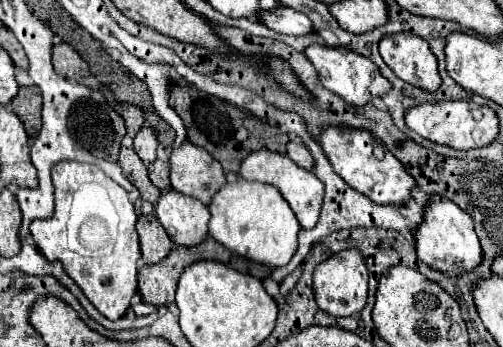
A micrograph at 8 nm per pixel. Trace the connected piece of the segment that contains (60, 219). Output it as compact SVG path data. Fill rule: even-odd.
M59 161L51 169L51 179L55 187L55 213L49 219L37 219L31 223L35 245L49 261L59 259L69 277L83 289L85 297L107 319L115 321L125 315L129 301L137 291L137 261L141 259L141 253L133 203L121 185L89 163ZM87 223L101 223L107 231L105 245L99 245L95 251L85 249L81 241L81 231L85 231L83 239L87 239Z

